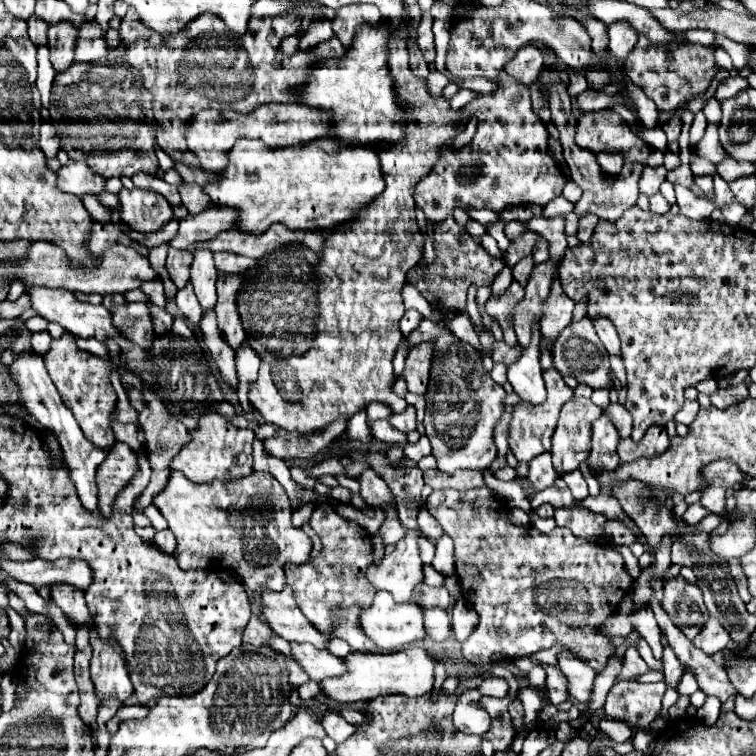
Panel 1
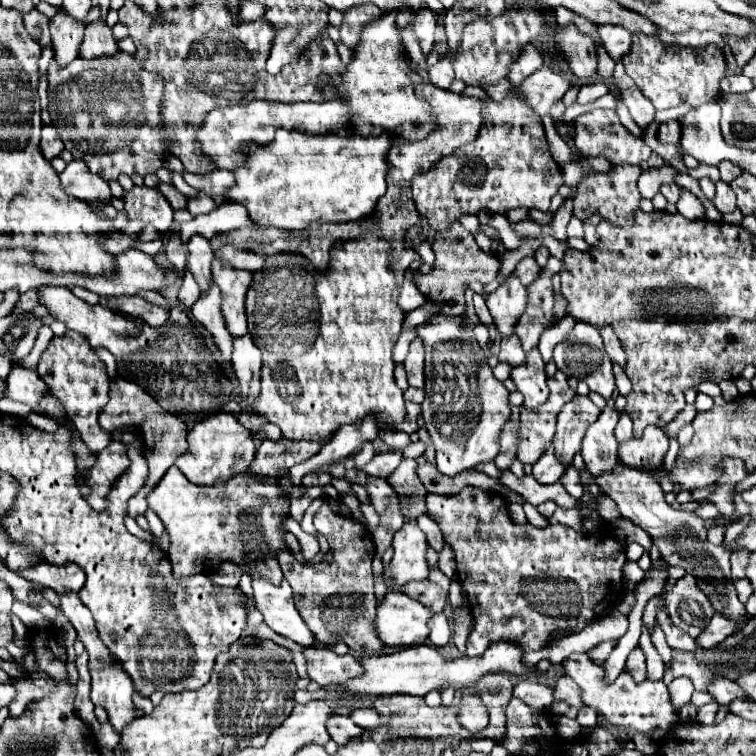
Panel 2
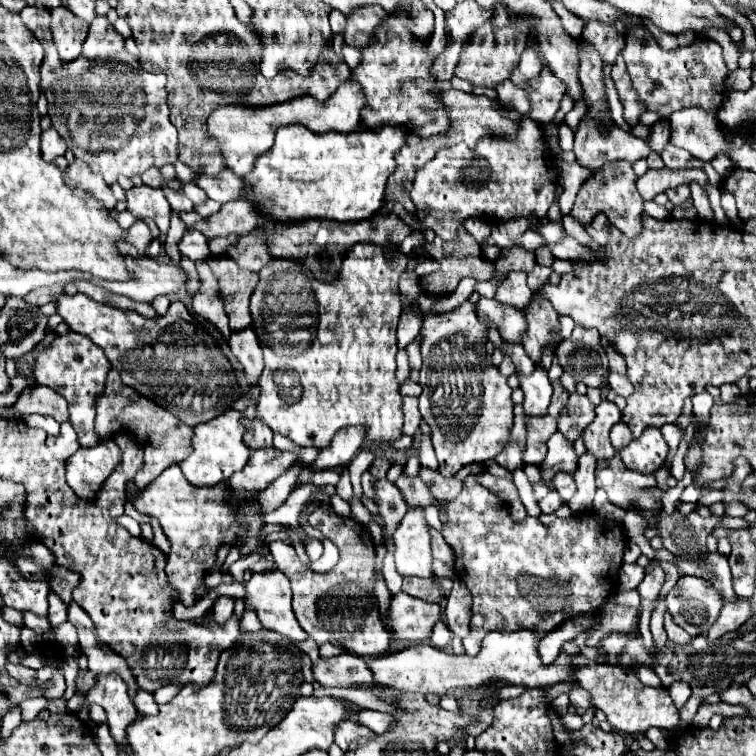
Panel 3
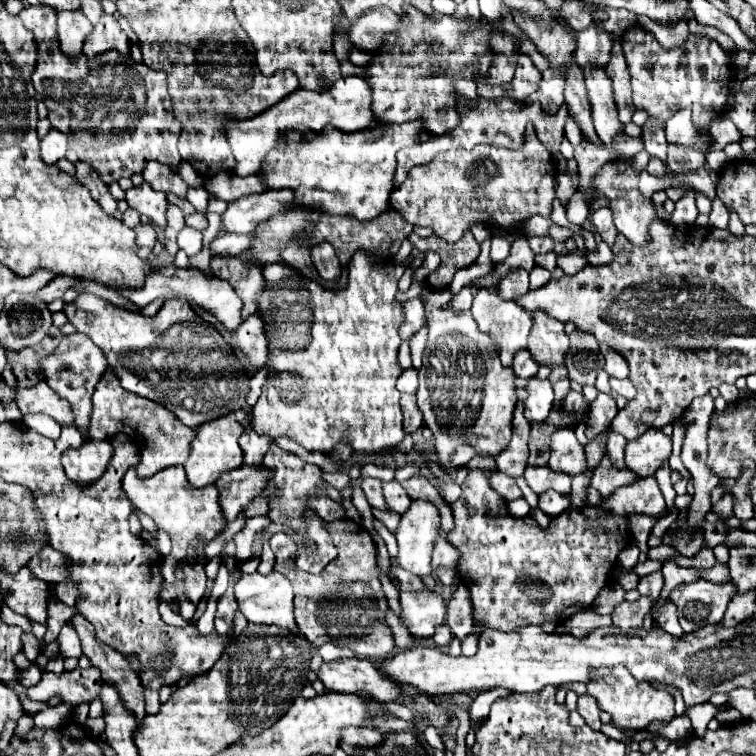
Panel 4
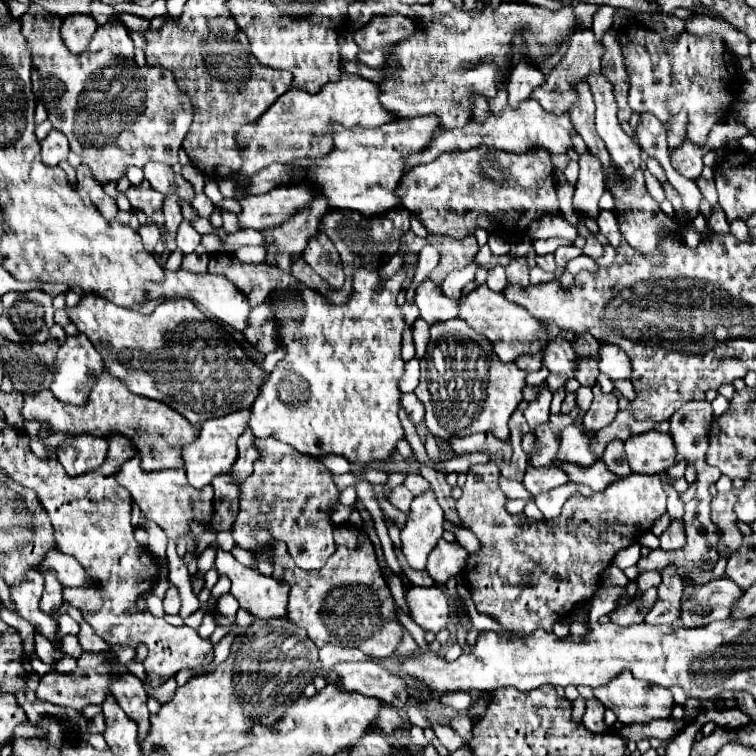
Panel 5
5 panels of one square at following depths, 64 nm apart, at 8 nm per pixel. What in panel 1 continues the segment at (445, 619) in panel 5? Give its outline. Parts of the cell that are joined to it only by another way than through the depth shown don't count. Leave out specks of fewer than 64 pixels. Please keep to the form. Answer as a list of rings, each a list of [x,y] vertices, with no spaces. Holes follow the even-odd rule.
[[[378,592],[372,606],[360,614],[360,624],[364,632],[374,640],[380,652],[396,652],[402,646],[422,640],[426,636],[424,610],[414,602],[396,602],[390,592]]]

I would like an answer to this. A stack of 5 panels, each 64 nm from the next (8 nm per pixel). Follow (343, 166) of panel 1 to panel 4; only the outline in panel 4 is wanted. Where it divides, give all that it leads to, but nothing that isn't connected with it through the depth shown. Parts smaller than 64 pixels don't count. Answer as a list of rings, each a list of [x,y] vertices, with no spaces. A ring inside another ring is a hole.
[[[424,120],[378,124],[356,132],[328,128],[326,132],[314,134],[304,126],[288,128],[286,132],[288,146],[272,150],[260,168],[268,188],[290,188],[296,192],[296,204],[320,208],[326,214],[352,214],[358,220],[372,220],[390,210],[396,152],[404,146],[420,144]],[[302,136],[308,138],[308,144],[302,144]]]

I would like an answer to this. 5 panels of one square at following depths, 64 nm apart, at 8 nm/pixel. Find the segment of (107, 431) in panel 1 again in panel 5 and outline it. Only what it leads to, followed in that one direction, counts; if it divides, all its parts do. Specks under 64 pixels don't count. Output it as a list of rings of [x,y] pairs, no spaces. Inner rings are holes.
[[[84,334],[68,336],[54,362],[52,392],[62,402],[84,404],[102,370],[104,362],[92,342]]]

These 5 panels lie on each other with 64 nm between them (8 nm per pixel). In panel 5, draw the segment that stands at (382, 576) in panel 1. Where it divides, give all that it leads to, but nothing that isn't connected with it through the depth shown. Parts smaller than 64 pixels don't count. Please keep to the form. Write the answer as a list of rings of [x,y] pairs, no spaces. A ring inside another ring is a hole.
[[[432,490],[412,500],[406,528],[402,530],[402,554],[410,568],[424,570],[424,560],[444,534],[444,512]]]

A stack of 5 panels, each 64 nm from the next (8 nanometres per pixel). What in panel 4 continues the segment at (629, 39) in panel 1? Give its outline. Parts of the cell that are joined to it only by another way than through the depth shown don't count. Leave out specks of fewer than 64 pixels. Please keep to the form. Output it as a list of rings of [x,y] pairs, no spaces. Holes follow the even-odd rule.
[[[592,24],[590,28],[576,34],[576,50],[572,52],[572,60],[580,66],[580,70],[584,70],[592,60],[602,68],[600,60],[610,58],[612,42],[614,42],[612,34],[598,32]]]

